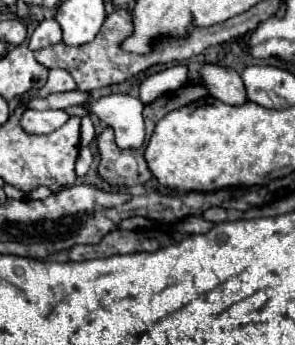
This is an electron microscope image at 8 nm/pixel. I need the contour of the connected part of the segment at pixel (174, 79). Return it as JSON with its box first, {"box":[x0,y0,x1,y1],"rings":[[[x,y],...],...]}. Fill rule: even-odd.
{"box":[140,64,188,104],"rings":[[[184,64],[170,66],[166,70],[158,72],[158,74],[148,76],[142,82],[142,86],[140,86],[140,100],[144,104],[150,104],[156,98],[160,98],[162,94],[182,88],[186,82],[188,82],[188,66],[184,66]]]}

